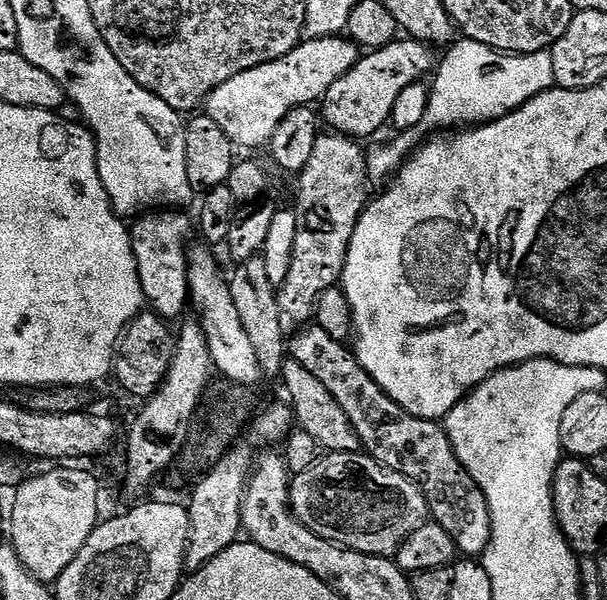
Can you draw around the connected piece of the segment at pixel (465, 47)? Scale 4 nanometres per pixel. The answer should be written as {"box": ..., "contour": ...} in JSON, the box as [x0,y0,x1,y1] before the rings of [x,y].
{"box":[367,37,555,184],"contour":[[[462,37],[443,55],[446,56],[443,59],[441,56],[433,72],[434,83],[429,84],[430,100],[427,112],[418,127],[401,132],[397,136],[399,139],[394,139],[367,154],[368,173],[375,184],[385,184],[397,175],[403,163],[410,159],[415,148],[427,137],[443,129],[493,123],[495,119],[503,119],[508,112],[524,106],[528,100],[555,86],[549,51],[537,51],[531,55],[508,55],[488,45],[480,45],[480,41]]]}

